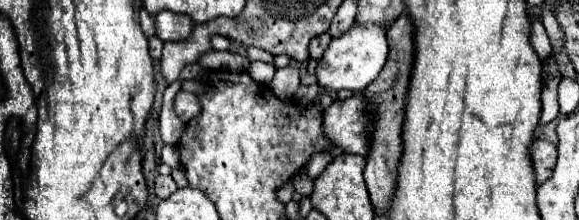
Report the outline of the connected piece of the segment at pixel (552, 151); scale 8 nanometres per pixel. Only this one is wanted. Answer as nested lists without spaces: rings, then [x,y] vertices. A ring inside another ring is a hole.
[[[536,139],[536,143],[532,143],[532,163],[534,163],[534,173],[536,173],[536,181],[544,183],[550,179],[554,167],[556,167],[556,157],[558,157],[558,149],[554,143],[546,141],[546,139]]]

